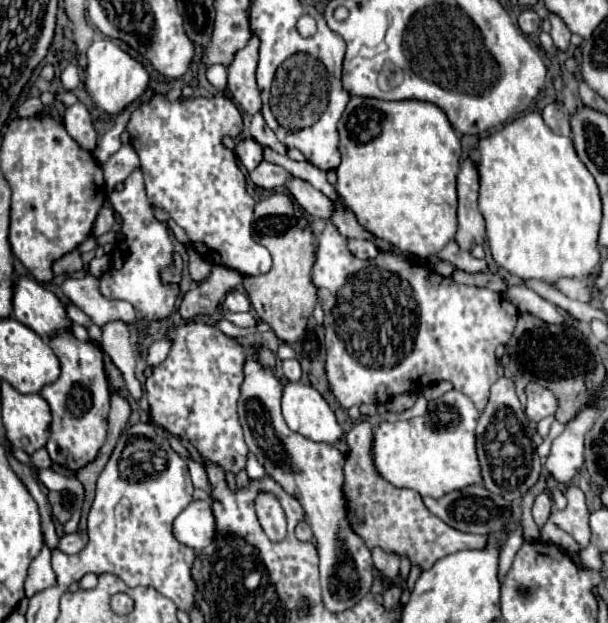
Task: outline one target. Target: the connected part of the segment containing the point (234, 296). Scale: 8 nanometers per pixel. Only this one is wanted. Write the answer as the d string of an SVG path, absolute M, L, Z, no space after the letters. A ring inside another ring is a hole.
M231 291L227 293L225 301L223 301L223 307L227 311L233 311L233 313L239 313L239 311L249 311L251 309L251 303L249 303L249 297L245 293L239 293L239 291Z

